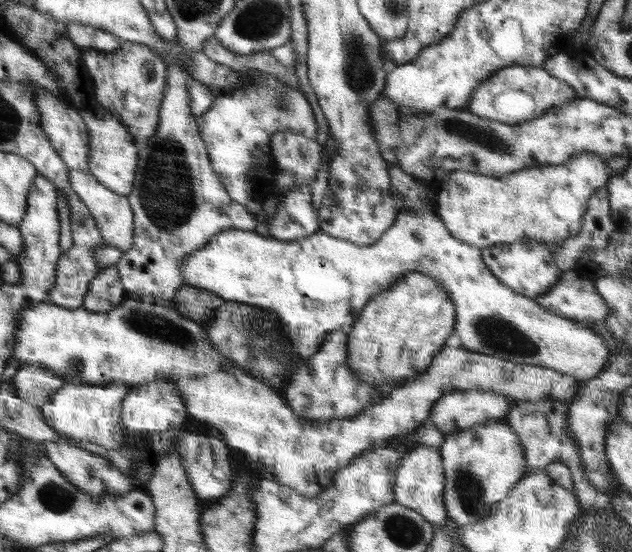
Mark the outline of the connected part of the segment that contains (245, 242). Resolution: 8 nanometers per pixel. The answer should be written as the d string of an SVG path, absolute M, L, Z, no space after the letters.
M425 209L400 212L393 225L371 246L357 246L348 239L337 239L321 231L307 238L286 242L258 235L255 231L229 228L217 233L207 247L191 253L181 265L184 286L212 291L224 301L272 310L287 329L288 339L302 359L309 358L318 350L327 332L350 328L375 295L403 279L407 273L423 273L446 287L455 309L454 332L459 335L462 347L468 350L497 356L511 363L547 367L581 383L597 377L609 365L611 355L606 343L591 325L583 327L569 318L554 315L535 303L534 299L513 291L497 280L483 263L481 250L454 239L440 216Z

